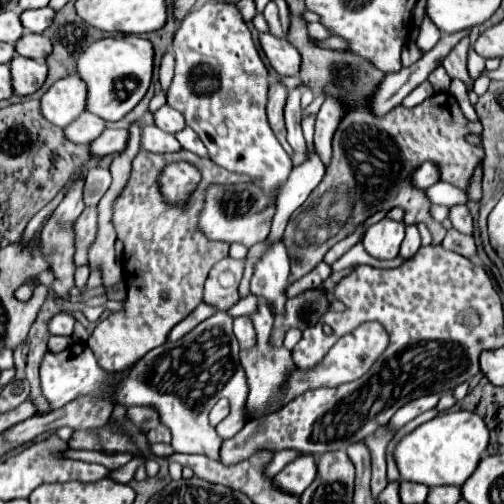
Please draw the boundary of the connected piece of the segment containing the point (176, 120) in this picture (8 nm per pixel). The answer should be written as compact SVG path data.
M164 104L158 112L154 112L154 122L156 122L156 126L160 130L172 132L172 134L176 134L176 132L186 128L184 116L178 110L174 110L172 106L168 106L168 104Z

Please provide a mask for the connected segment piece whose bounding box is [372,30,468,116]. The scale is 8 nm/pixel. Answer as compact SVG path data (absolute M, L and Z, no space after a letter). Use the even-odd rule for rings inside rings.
M468 30L464 32L456 32L456 34L448 34L442 36L440 42L428 50L416 64L402 68L400 72L394 74L386 74L384 82L380 84L380 88L376 90L374 98L372 98L372 110L376 116L384 116L388 110L392 110L394 106L398 106L406 94L410 94L418 84L422 84L428 74L442 62L442 58L450 52L450 48L454 48L454 44L464 38L468 34Z

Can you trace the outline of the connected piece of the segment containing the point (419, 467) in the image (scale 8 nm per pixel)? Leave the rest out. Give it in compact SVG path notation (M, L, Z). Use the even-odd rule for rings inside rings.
M466 410L446 412L438 414L436 418L424 422L414 432L404 436L396 446L394 458L402 480L420 482L430 488L444 484L462 486L474 474L482 454L488 448L488 442L490 442L490 432L478 414Z

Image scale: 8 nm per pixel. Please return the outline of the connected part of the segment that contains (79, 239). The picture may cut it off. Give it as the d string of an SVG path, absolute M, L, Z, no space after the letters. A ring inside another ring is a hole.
M86 208L82 212L82 216L76 220L74 224L76 230L76 256L74 262L76 266L86 264L88 262L88 246L92 244L94 236L96 236L96 208Z

